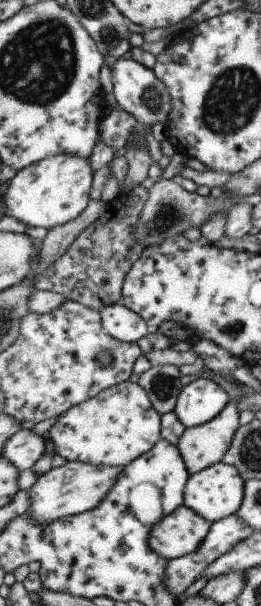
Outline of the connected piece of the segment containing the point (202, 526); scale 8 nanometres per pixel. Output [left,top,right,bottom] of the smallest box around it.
[149,506,213,561]

